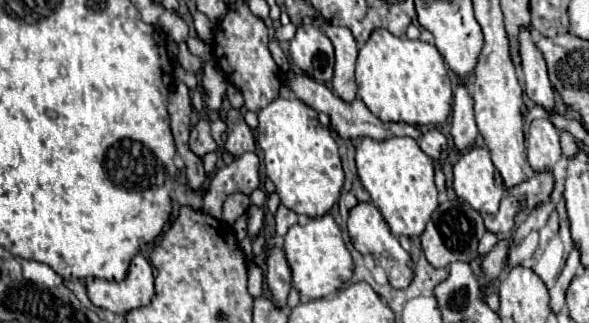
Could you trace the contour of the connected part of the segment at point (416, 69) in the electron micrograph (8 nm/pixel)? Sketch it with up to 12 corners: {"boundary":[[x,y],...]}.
{"boundary":[[372,32],[358,98],[384,122],[442,124],[452,82],[438,48]]}

